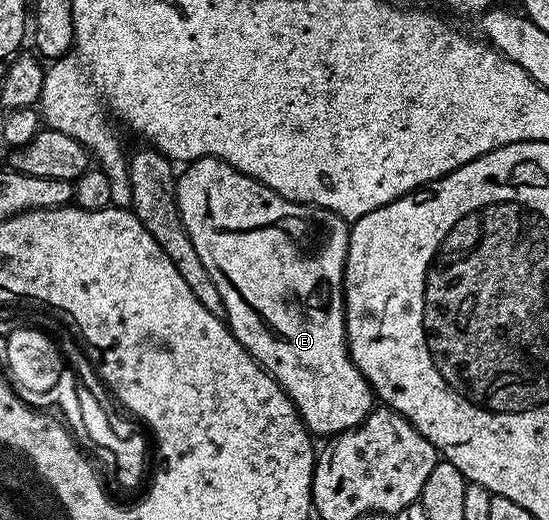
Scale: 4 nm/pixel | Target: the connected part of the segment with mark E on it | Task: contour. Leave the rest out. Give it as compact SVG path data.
M199 158L196 162L187 163L183 170L176 179L176 203L180 209L180 219L188 229L188 235L196 246L198 256L202 256L202 264L206 264L206 272L210 272L210 280L214 280L218 288L218 296L222 296L226 304L228 329L288 393L288 399L296 405L301 420L313 435L335 436L344 430L354 429L374 409L374 395L371 384L364 379L362 372L358 372L358 368L348 356L348 337L344 319L344 265L348 251L349 223L320 206L305 206L302 202L286 200L278 192L263 186L258 180L238 172L223 158Z

